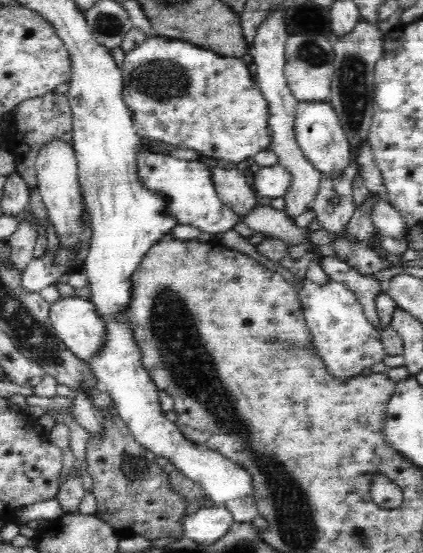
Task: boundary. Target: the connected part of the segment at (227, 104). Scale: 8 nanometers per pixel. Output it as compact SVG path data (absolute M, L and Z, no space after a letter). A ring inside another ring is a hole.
M152 34L125 54L120 69L123 75L122 98L131 112L133 129L141 138L197 150L201 158L209 156L227 162L245 161L271 144L267 129L268 104L240 58L219 56L185 40Z

